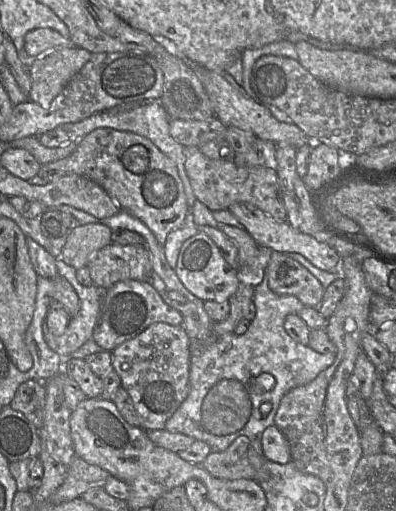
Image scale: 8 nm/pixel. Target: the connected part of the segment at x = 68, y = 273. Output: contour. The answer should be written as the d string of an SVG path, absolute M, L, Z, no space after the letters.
M60 257L55 261L59 276L65 278L75 290L80 309L72 317L65 332L56 336L49 332L46 322L42 325L43 338L51 350L63 359L70 355L88 340L92 339L94 329L98 323L104 290L96 285L82 286L76 278L76 269L67 265Z

